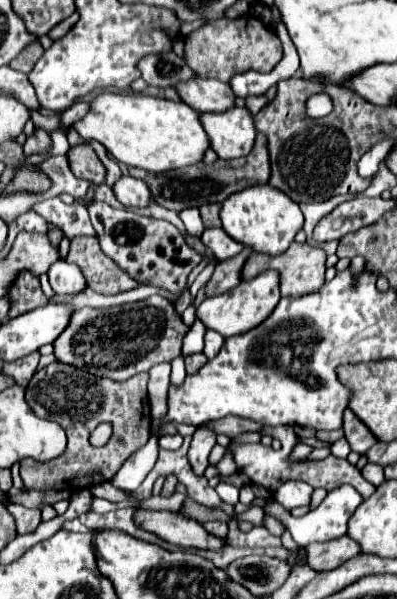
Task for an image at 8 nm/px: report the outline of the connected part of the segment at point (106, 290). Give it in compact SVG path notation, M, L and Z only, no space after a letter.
M75 236L69 246L67 262L77 264L87 280L87 286L105 296L113 296L141 286L141 282L133 282L133 278L129 278L123 270L117 268L115 262L111 262L111 258L103 254L95 236Z

